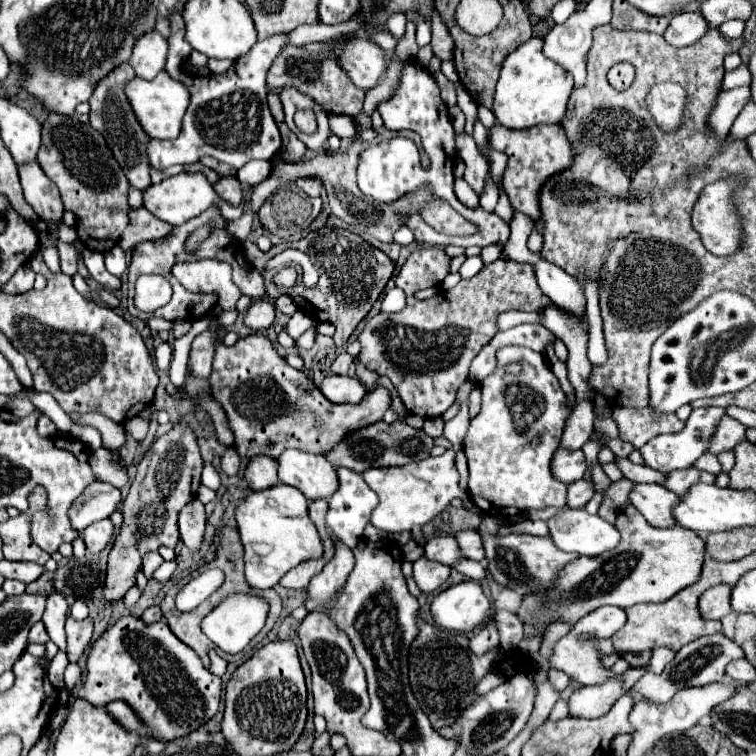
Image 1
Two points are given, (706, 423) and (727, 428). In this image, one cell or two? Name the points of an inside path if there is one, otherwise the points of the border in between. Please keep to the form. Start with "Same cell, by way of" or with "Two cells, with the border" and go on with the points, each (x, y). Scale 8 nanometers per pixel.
Two cells, with the border (710, 451), (711, 442), (713, 442), (713, 438), (715, 438), (716, 427), (718, 426), (718, 423), (727, 415)

